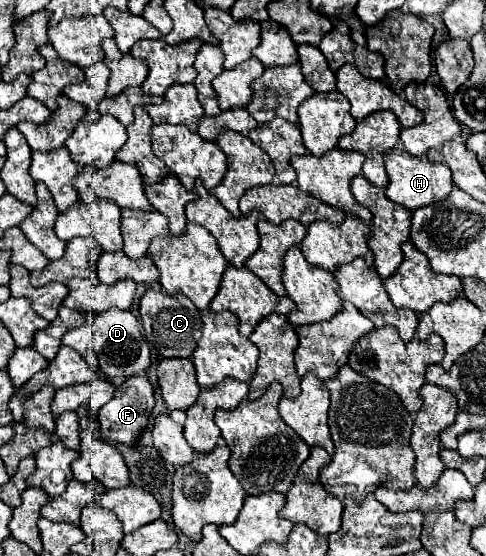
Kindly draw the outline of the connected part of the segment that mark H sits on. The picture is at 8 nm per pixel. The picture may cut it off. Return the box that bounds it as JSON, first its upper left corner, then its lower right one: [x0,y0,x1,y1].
[386,147,454,209]

